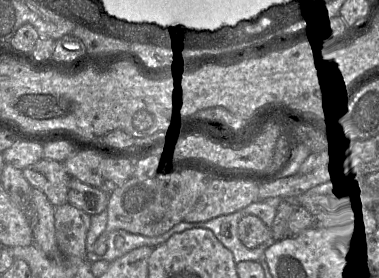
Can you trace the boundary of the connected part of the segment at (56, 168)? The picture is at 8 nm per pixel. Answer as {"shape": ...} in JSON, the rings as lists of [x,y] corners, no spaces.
{"shape":[[[42,158],[22,171],[31,187],[42,191],[54,207],[67,203],[72,178],[63,162]]]}

